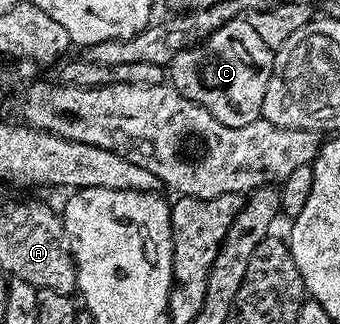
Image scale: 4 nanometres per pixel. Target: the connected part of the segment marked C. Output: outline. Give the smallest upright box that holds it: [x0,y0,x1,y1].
[170,17,273,127]

